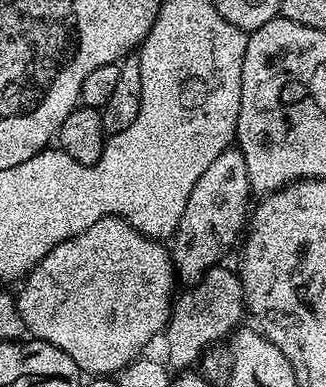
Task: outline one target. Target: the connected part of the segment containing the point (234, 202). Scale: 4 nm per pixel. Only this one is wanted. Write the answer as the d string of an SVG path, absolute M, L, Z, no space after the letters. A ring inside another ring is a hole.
M238 149L221 153L206 168L206 173L198 177L198 185L194 185L190 201L186 201L186 210L182 212L182 221L170 240L172 266L179 282L181 279L187 285L195 285L202 281L204 274L217 266L232 246L237 246L250 219L248 198L253 195L250 173L246 173L246 161Z

